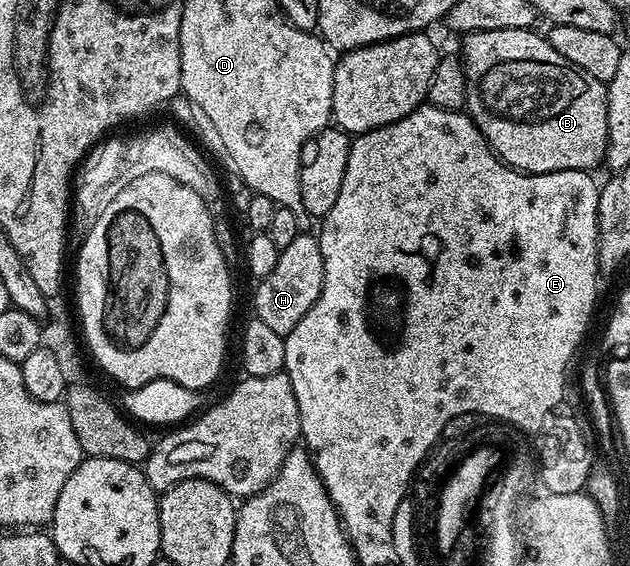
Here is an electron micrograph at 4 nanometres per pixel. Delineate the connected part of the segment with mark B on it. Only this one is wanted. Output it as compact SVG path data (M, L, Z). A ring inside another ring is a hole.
M490 29L489 31L470 31L463 36L464 76L466 77L466 113L478 125L478 129L484 134L484 140L492 147L492 151L508 167L515 171L526 171L529 175L541 175L542 173L554 173L555 171L587 171L595 172L599 163L605 162L604 154L608 148L608 89L605 83L598 81L598 77L590 77L578 65L570 65L554 45L550 45L543 34L535 35L532 29Z

